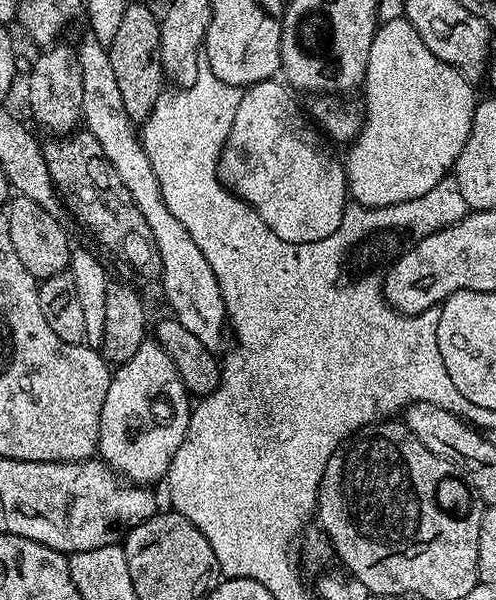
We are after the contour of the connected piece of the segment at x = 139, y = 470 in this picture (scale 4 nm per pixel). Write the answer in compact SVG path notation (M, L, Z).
M145 340L130 360L115 367L106 404L102 404L99 457L133 484L152 484L165 477L168 466L186 436L190 413L189 391L178 376L174 360L155 340Z

